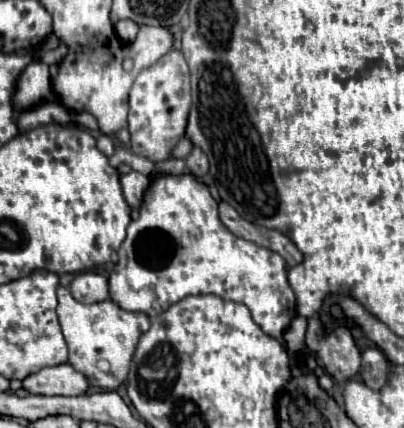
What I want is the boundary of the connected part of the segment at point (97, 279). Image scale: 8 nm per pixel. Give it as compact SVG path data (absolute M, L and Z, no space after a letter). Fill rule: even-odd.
M94 271L78 273L74 277L74 281L70 283L70 291L72 291L74 299L78 299L80 303L98 303L98 301L110 297L108 279Z

